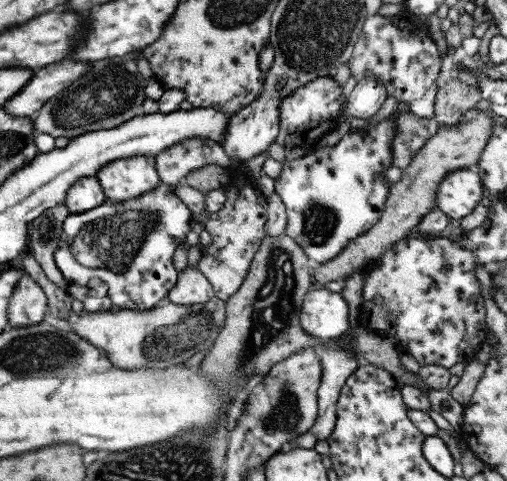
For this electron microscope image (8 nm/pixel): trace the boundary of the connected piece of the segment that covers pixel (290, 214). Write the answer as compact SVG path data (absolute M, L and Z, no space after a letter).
M386 116L380 124L366 130L346 134L335 146L314 149L302 157L285 160L274 188L286 207L287 225L285 234L293 238L306 253L313 265L319 265L336 258L351 240L365 234L378 221L386 204L391 184L386 181L386 170L392 164L390 143L394 139L397 118Z

